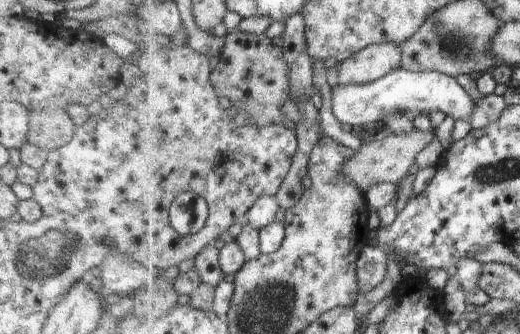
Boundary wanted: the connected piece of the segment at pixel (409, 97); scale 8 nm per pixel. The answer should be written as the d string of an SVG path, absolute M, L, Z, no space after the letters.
M401 67L383 79L367 85L338 84L333 88L331 107L342 124L352 126L357 132L361 132L367 123L377 123L385 115L395 111L407 111L413 116L443 111L455 120L463 119L471 123L477 111L477 104L457 77L437 71L413 72Z

